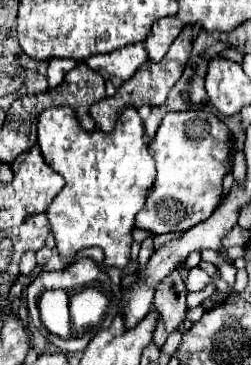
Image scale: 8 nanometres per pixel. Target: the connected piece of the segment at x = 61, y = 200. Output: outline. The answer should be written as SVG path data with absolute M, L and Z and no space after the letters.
M68 105L46 109L38 117L38 145L46 163L66 179L66 185L46 211L60 257L70 261L80 249L102 247L106 267L126 267L134 217L144 207L144 197L156 177L138 111L126 107L114 131L106 135L100 129L82 129L76 109Z

